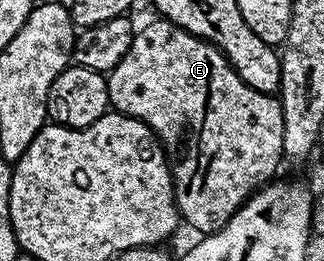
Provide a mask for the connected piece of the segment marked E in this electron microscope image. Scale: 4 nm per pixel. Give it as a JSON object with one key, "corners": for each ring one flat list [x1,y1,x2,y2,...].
{"corners":[[156,17,153,23,148,23,143,28,137,30,134,41,130,45,130,50,126,52,126,57,118,61,118,65,113,71,107,72,108,80,108,101,109,104,121,115,133,115,136,119,142,120,156,138,160,140,160,146,163,147,165,155,170,157,170,166,172,169,172,184,176,186,176,207,180,211,181,220,185,224,189,223,194,230,199,233,211,233,220,231,234,217,237,209,243,205,247,199,252,198,261,187,273,182,277,178,276,170,284,159,284,150,282,149,282,105,275,94,267,95,242,81,238,73,232,67,227,55,219,47,212,43,207,43,204,39,199,39,190,34,186,29,174,25,168,19]]}

